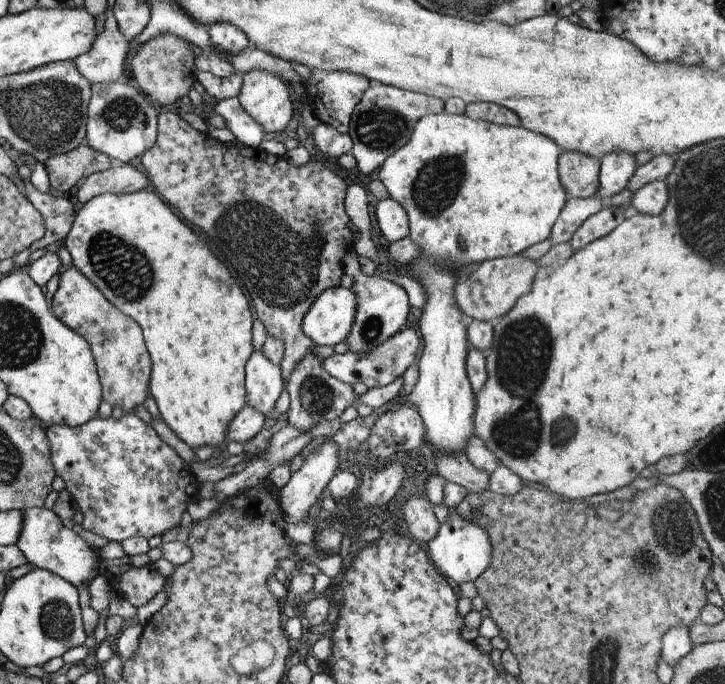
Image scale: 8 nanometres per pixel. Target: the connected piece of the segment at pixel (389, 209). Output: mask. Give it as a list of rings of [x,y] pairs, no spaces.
[[[389,197],[377,202],[375,220],[380,233],[387,239],[387,242],[391,243],[408,236],[407,214],[395,200]]]

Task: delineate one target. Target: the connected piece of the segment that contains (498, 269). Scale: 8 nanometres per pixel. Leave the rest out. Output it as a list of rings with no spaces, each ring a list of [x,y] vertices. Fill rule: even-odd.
[[[520,254],[502,256],[495,260],[485,260],[474,266],[469,275],[455,284],[455,304],[468,320],[490,322],[502,317],[523,294],[529,292],[531,282],[540,275],[534,260],[525,260]]]

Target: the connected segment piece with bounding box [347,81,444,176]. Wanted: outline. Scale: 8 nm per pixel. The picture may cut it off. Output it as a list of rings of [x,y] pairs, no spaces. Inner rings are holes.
[[[376,81],[369,82],[348,120],[347,134],[352,140],[349,153],[355,158],[359,172],[374,176],[386,158],[407,144],[417,120],[422,116],[439,114],[443,105],[439,98],[399,90]]]

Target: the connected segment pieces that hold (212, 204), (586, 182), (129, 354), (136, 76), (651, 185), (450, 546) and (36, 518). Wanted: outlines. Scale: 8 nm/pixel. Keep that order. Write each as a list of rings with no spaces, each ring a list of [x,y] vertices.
[[[173,112],[158,113],[155,144],[142,154],[140,164],[157,196],[175,208],[185,222],[199,228],[209,238],[209,250],[227,272],[235,274],[235,284],[239,284],[241,292],[251,302],[253,314],[263,324],[266,334],[283,341],[283,356],[279,362],[283,390],[273,408],[279,414],[287,412],[290,404],[285,390],[287,378],[291,376],[293,366],[313,347],[311,340],[301,332],[301,320],[321,292],[339,285],[343,274],[341,260],[352,246],[351,230],[347,226],[349,217],[344,210],[348,186],[318,161],[293,166],[284,156],[274,156],[243,145],[221,144],[208,133],[193,129]]]
[[[561,152],[557,174],[566,198],[591,198],[597,192],[600,162],[578,152]]]
[[[73,264],[63,271],[57,272],[57,275],[59,276],[58,285],[52,296],[50,311],[57,320],[73,330],[75,334],[82,336],[83,340],[89,345],[101,385],[102,400],[107,402],[111,408],[119,406],[123,414],[134,414],[135,408],[143,406],[144,400],[150,396],[148,386],[151,372],[150,356],[143,346],[139,326],[129,316],[119,314],[117,308],[111,302],[107,302],[103,294]]]
[[[159,34],[140,46],[129,62],[129,72],[132,76],[130,81],[137,89],[147,96],[154,106],[169,105],[187,95],[196,80],[197,70],[193,66],[196,49],[185,40],[171,34]]]
[[[651,181],[632,192],[630,211],[655,216],[667,204],[668,189],[664,181]]]
[[[457,508],[449,510],[448,521],[438,524],[435,538],[431,542],[427,542],[427,554],[435,569],[446,581],[453,584],[461,584],[461,582],[471,582],[475,580],[489,566],[491,560],[491,542],[487,538],[487,534],[475,526],[472,520],[469,522],[463,520],[457,514]]]
[[[44,507],[25,508],[21,516],[23,524],[15,545],[23,553],[26,562],[55,573],[75,588],[83,584],[89,588],[89,582],[98,574],[100,560],[95,560],[91,546],[78,536],[77,528],[66,528],[51,509]]]

